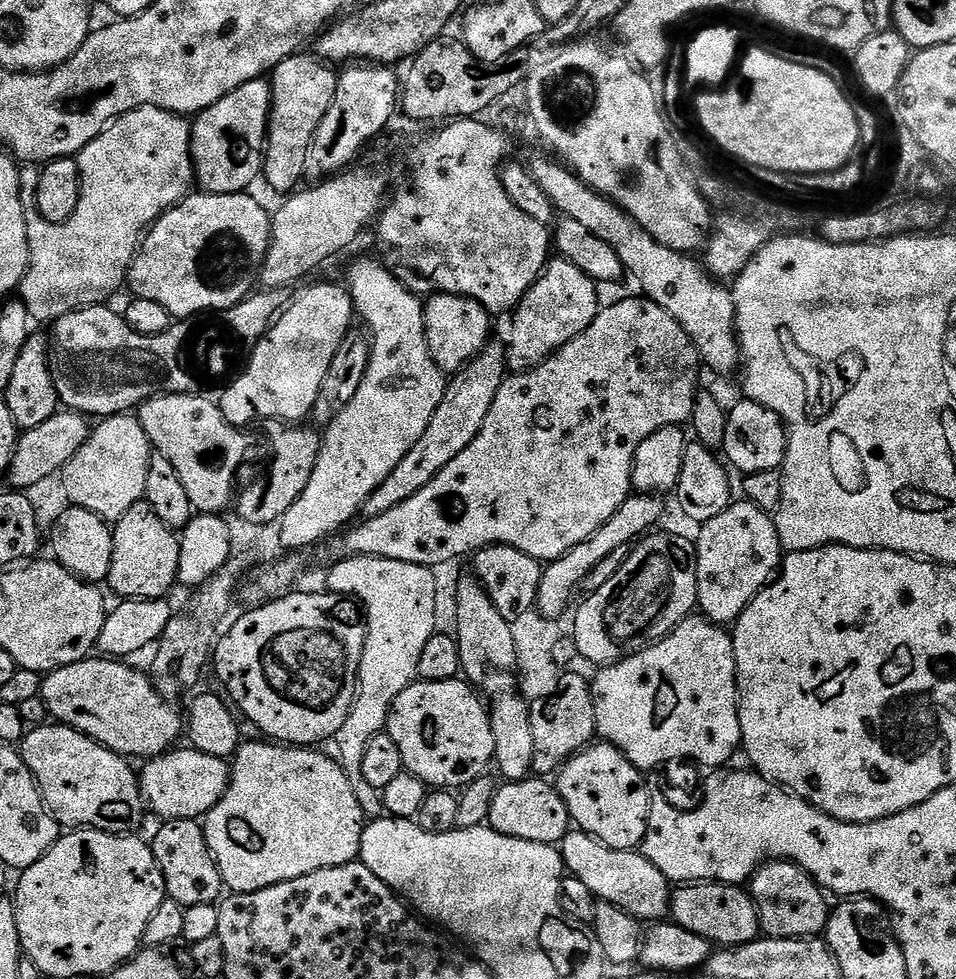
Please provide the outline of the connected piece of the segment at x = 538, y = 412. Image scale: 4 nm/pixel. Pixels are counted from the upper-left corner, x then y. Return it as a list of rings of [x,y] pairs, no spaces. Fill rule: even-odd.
[[[647,298],[639,299],[620,300],[609,308],[608,305],[601,307],[587,330],[578,334],[578,338],[566,342],[566,346],[546,358],[546,362],[529,372],[518,372],[505,378],[498,394],[494,394],[494,406],[490,406],[490,414],[486,414],[486,422],[482,422],[482,430],[478,430],[478,438],[474,438],[474,442],[470,442],[470,446],[466,446],[466,450],[462,450],[462,454],[458,454],[458,458],[454,458],[454,462],[446,466],[446,470],[430,478],[430,482],[426,482],[426,486],[422,486],[418,494],[406,498],[406,502],[394,506],[394,510],[386,510],[386,514],[361,519],[355,526],[337,535],[328,548],[329,561],[347,560],[350,556],[377,556],[398,562],[437,566],[436,564],[448,564],[459,556],[471,557],[492,544],[505,544],[514,546],[514,550],[522,550],[522,554],[530,554],[530,558],[535,560],[551,562],[574,550],[578,542],[586,542],[586,538],[590,538],[590,534],[594,534],[598,526],[606,526],[606,522],[610,522],[610,518],[614,518],[614,514],[628,501],[628,497],[633,495],[632,463],[638,446],[642,446],[642,442],[646,442],[646,438],[650,438],[654,430],[662,430],[662,426],[687,425],[691,421],[694,402],[701,387],[702,361],[690,334],[686,334],[686,330],[682,330],[682,326],[678,326],[678,322],[674,322],[674,318],[670,318],[670,314],[662,310],[662,306]]]

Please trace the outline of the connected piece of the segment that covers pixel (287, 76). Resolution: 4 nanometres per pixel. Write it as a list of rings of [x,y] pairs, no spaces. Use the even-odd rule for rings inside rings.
[[[297,54],[285,58],[278,67],[270,73],[272,85],[272,109],[268,115],[268,135],[264,150],[263,179],[268,179],[268,184],[276,192],[291,194],[301,187],[300,180],[305,179],[306,154],[310,154],[310,146],[314,142],[314,134],[326,118],[326,110],[330,110],[330,102],[334,102],[337,73],[325,61],[315,55]]]

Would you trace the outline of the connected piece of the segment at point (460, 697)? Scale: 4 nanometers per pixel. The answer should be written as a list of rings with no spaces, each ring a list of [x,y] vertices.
[[[463,679],[443,680],[442,682],[430,682],[429,680],[420,680],[409,686],[406,690],[402,690],[402,694],[398,694],[398,698],[392,703],[392,709],[388,715],[388,727],[386,729],[388,736],[394,738],[394,746],[398,746],[398,750],[402,754],[402,762],[405,769],[411,772],[432,790],[463,790],[469,784],[485,775],[489,771],[490,765],[494,760],[494,730],[490,726],[490,718],[488,717],[489,709],[482,701],[476,697],[477,689],[471,683],[465,682]]]

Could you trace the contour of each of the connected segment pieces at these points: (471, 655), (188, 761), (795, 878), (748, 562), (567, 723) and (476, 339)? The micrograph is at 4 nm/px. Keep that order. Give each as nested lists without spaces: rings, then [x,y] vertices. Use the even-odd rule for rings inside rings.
[[[468,574],[456,584],[456,645],[460,648],[460,666],[463,675],[473,685],[480,686],[491,668],[508,672],[516,668],[514,639],[510,621],[498,614],[498,606],[490,602],[486,590],[475,575]]]
[[[191,746],[177,747],[175,750],[163,752],[161,756],[153,756],[143,769],[139,769],[140,792],[144,803],[161,817],[161,821],[194,820],[199,821],[207,816],[209,810],[218,806],[218,802],[226,794],[230,779],[230,764],[223,756],[202,754]]]
[[[774,860],[756,869],[756,875],[750,881],[750,895],[756,909],[763,935],[768,938],[781,940],[782,938],[794,938],[795,940],[806,940],[816,938],[823,933],[828,924],[830,904],[827,904],[825,893],[819,884],[803,872],[796,864],[786,860]]]
[[[734,502],[718,518],[699,525],[697,532],[700,533],[694,536],[694,543],[699,611],[714,624],[731,625],[781,567],[782,549],[776,521],[758,506]]]
[[[561,675],[557,689],[552,694],[531,701],[530,727],[534,733],[532,772],[540,778],[559,773],[564,763],[577,752],[589,747],[596,736],[591,683],[580,676]]]
[[[437,292],[427,297],[424,305],[426,342],[434,362],[445,374],[455,374],[465,368],[490,343],[493,317],[469,296]]]

